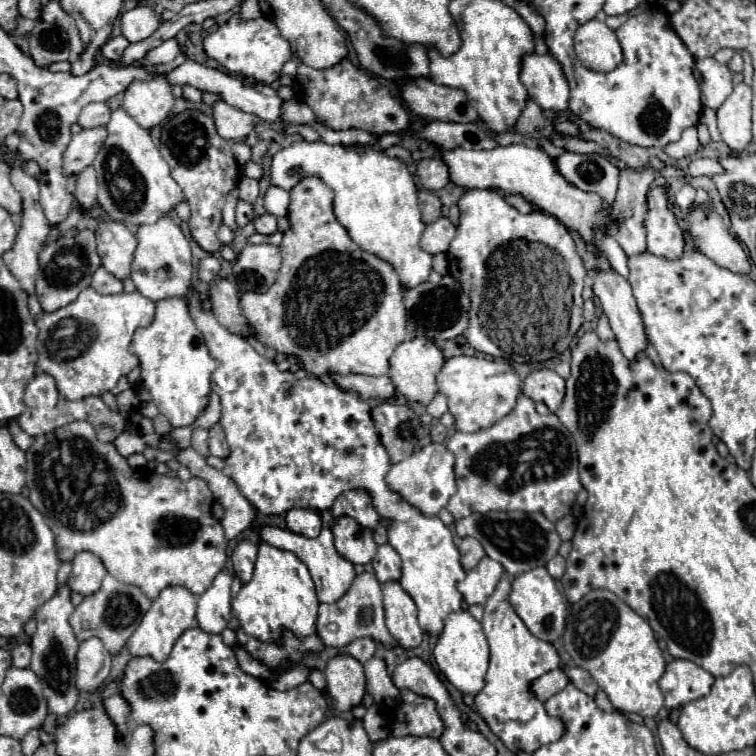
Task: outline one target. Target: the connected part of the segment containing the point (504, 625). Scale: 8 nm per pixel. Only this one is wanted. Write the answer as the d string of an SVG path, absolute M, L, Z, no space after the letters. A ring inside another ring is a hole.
M505 576L485 602L485 614L481 624L491 648L491 660L485 676L485 686L475 696L475 708L483 716L491 732L509 750L533 754L543 744L557 742L565 730L563 720L549 716L545 712L543 702L537 700L537 696L531 690L531 682L561 666L561 658L553 644L535 638L527 630L523 620L515 614L513 606L509 604L509 588L511 578Z

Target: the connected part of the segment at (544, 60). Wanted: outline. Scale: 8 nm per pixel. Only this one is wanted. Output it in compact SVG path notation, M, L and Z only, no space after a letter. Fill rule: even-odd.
M531 52L521 60L521 82L543 110L563 112L569 102L569 84L563 68L549 54Z

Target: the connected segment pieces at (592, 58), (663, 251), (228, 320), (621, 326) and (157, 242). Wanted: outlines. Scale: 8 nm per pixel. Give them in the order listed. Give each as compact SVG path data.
M589 20L575 32L577 58L595 72L611 72L623 60L615 32L601 20Z
M657 186L647 194L647 250L677 260L681 256L683 230L677 224L673 204L669 202L669 188Z
M221 278L209 288L209 298L211 298L211 310L217 316L219 324L229 328L229 332L237 336L251 336L251 324L243 316L239 308L239 294L237 286L229 278Z
M587 270L587 276L593 280L593 294L601 302L601 308L603 308L603 312L609 318L611 330L613 330L617 342L619 342L621 352L629 360L633 360L637 356L637 352L645 350L649 340L645 336L645 328L641 324L641 316L637 316L637 302L633 300L631 284L627 282L627 278L623 278L615 270Z
M161 216L155 224L141 224L135 232L135 238L137 250L131 264L131 280L135 288L153 302L163 300L165 296L185 298L191 288L193 266L191 266L191 248L179 224L175 224L169 216Z

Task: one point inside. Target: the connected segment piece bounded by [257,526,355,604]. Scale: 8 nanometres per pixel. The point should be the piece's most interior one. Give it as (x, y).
(332, 574)

